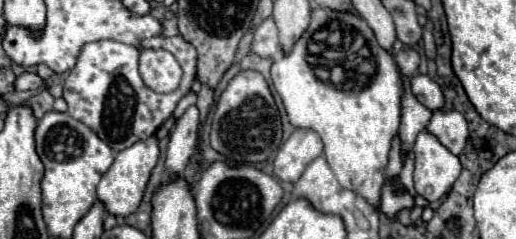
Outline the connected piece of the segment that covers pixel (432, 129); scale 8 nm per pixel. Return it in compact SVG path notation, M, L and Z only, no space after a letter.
M437 111L437 113L433 113L425 131L435 135L439 139L439 143L445 145L453 155L459 155L463 151L467 137L469 137L467 121L457 111L449 111L449 113Z

